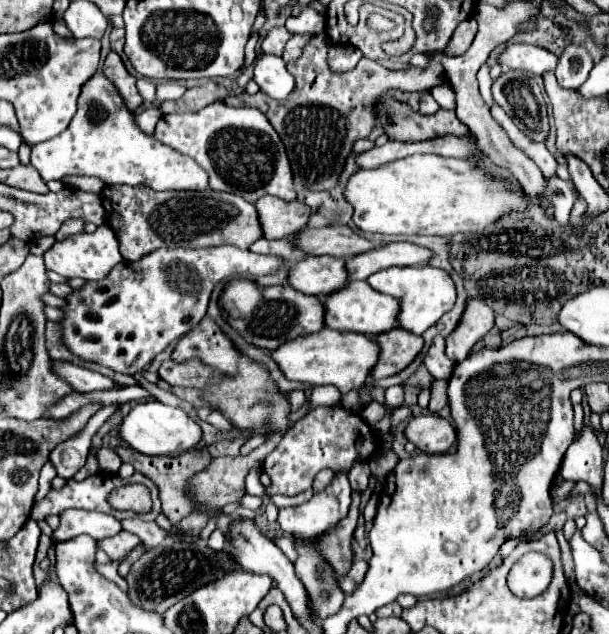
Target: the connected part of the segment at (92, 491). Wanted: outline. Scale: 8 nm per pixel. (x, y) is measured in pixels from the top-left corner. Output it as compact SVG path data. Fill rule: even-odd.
M108 473L90 475L90 477L86 477L84 481L74 481L74 479L68 479L68 483L66 483L66 487L64 487L64 489L60 489L60 491L48 491L48 495L46 495L42 501L38 501L38 503L34 505L30 519L42 521L42 519L44 519L44 517L48 517L48 515L60 515L60 513L62 513L62 511L66 511L66 509L100 511L100 513L114 515L118 521L128 519L128 517L142 517L144 521L154 521L154 519L162 513L162 509L160 509L160 499L158 499L158 489L156 489L154 481L152 481L152 479L148 479L148 477L146 477L146 475L142 475L142 473L134 473L134 475L132 475L132 477L128 477L128 479L122 479L120 475L108 475ZM124 483L142 483L142 485L146 485L146 487L150 489L150 493L152 493L152 503L154 503L154 507L152 507L152 511L150 511L150 513L140 515L140 513L134 513L134 511L116 511L116 509L112 509L112 507L108 505L108 501L106 501L108 493L110 493L112 489L116 489L116 487L124 485Z

